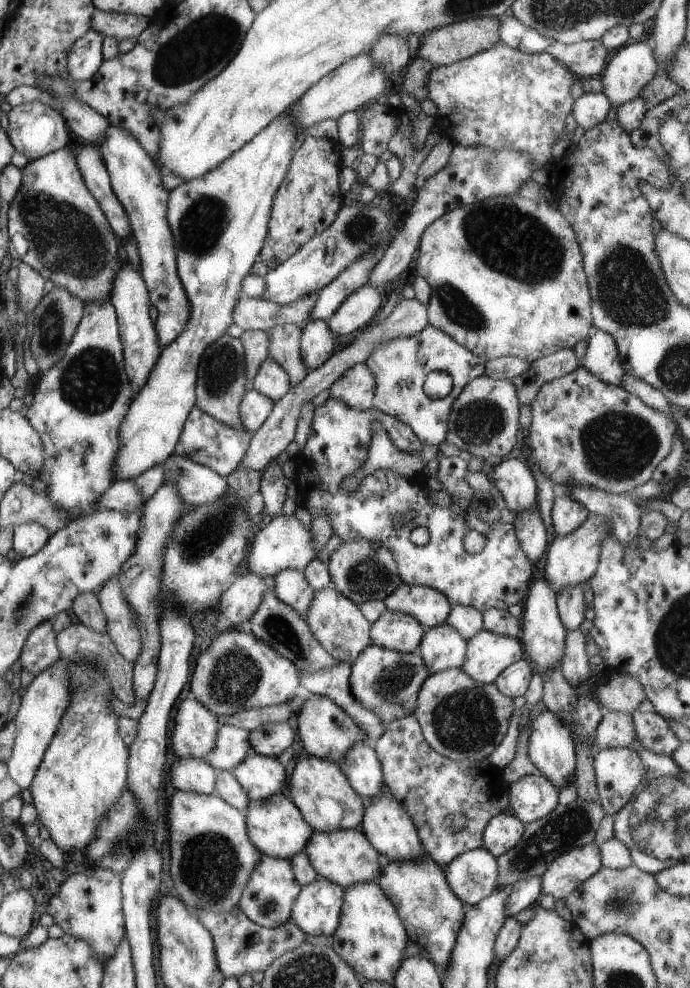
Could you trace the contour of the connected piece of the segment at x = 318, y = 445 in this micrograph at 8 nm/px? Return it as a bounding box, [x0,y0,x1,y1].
[293,397,535,614]

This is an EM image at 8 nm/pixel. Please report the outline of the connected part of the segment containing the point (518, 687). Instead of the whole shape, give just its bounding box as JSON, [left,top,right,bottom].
[495,656,532,699]

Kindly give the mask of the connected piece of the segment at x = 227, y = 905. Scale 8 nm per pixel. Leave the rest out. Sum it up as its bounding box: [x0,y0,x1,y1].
[167,789,263,912]

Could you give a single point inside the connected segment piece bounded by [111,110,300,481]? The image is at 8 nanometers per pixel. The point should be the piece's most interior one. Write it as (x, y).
(219, 221)

